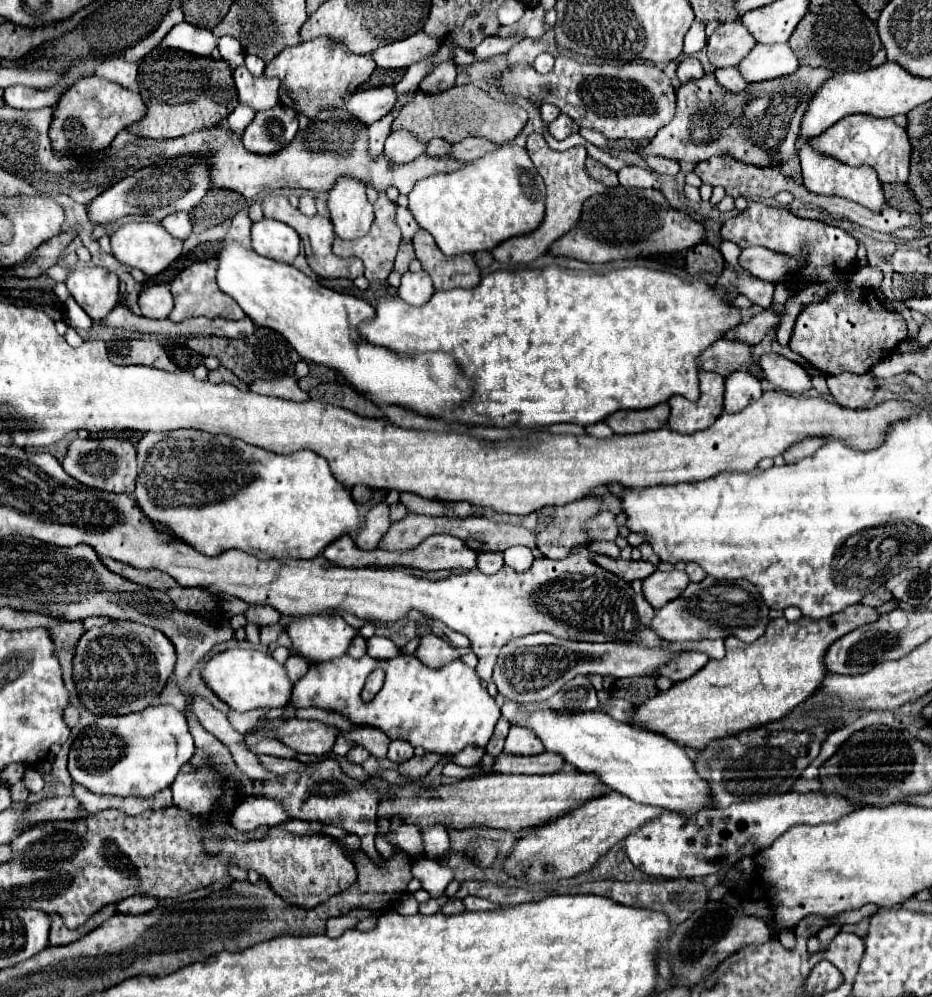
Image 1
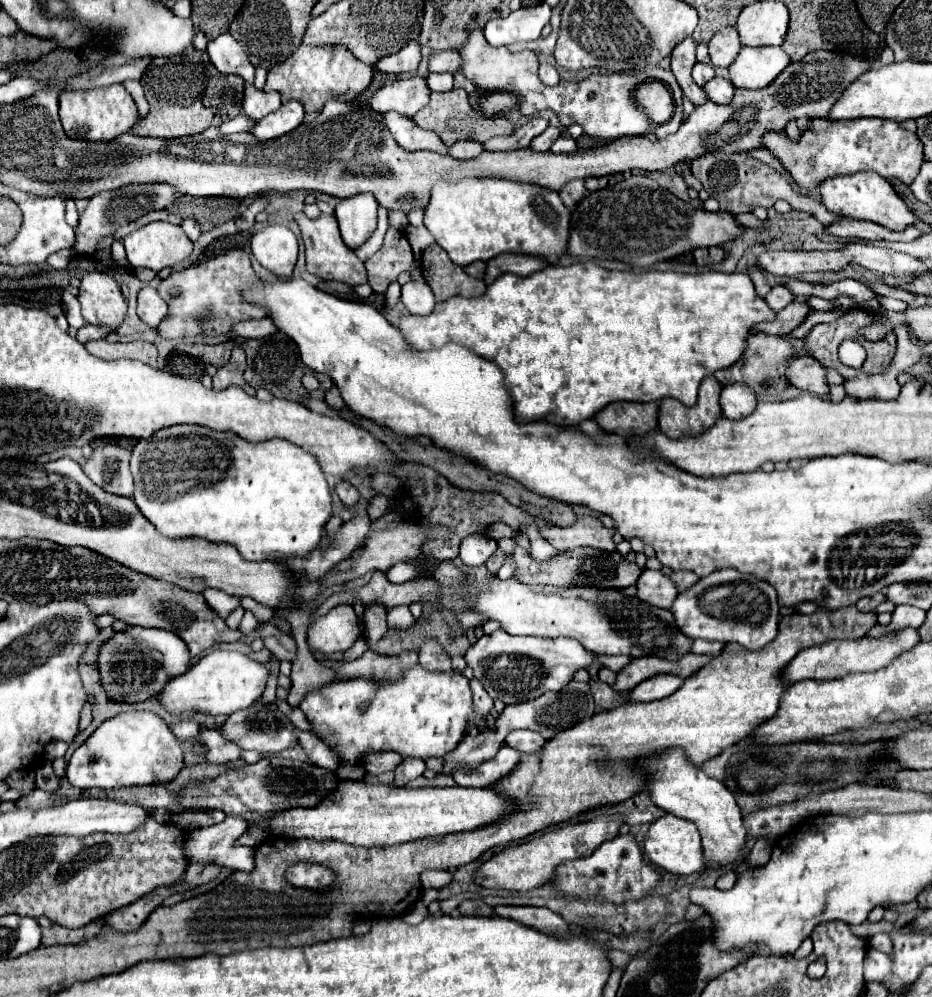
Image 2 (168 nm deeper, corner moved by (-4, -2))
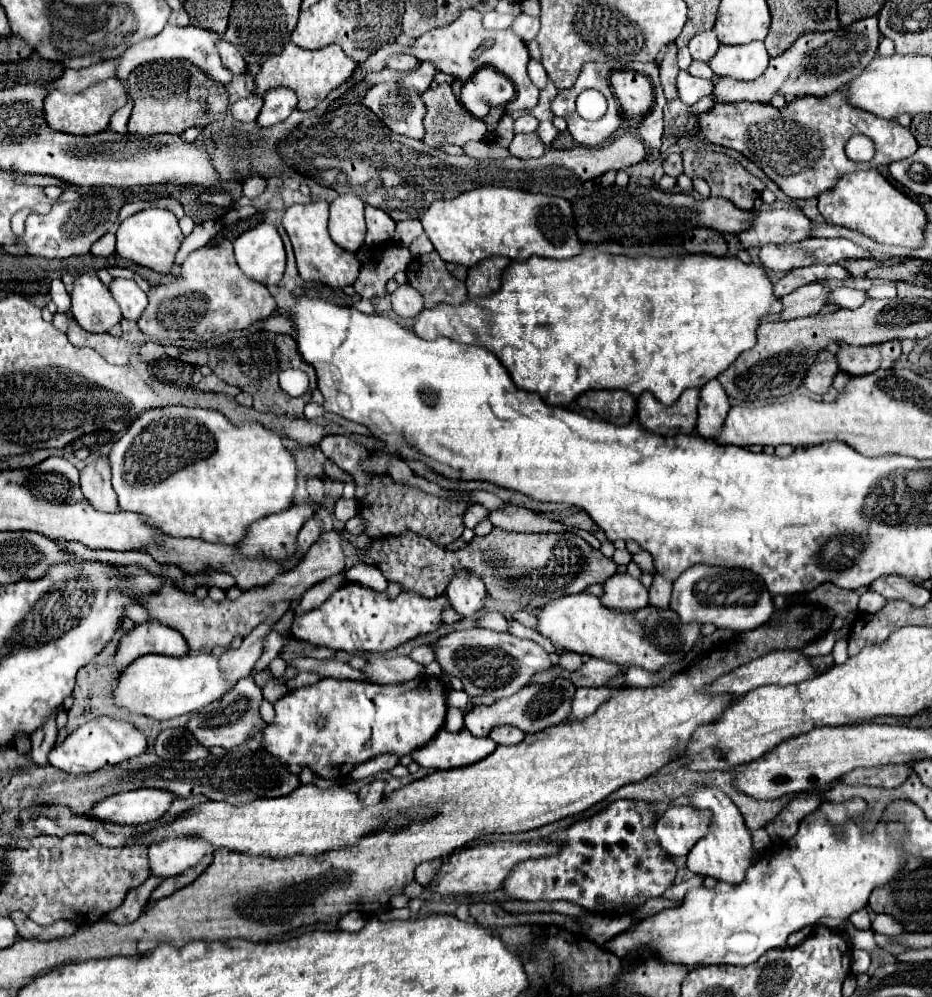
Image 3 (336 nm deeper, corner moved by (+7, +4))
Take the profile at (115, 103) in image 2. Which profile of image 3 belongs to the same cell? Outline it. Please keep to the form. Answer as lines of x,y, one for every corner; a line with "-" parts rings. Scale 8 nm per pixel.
109,78
103,82
97,82
83,92
69,94
63,90
51,90
45,98
45,120
47,124
57,132
69,132
69,134
97,134
103,132
109,126
109,120
113,112
117,112
127,102
125,86
117,78

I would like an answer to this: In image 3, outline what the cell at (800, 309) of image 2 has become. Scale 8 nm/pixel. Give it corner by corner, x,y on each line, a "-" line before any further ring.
821,284
801,286
781,298
783,310
779,318
793,320
793,318
803,318
803,316
815,316
827,304
827,294
829,290

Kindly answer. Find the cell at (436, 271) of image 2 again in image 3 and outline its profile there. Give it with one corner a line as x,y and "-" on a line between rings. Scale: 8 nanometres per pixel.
435,250
409,262
407,282
421,292
425,308
433,308
439,302
461,304
467,300
465,284
447,270
445,262

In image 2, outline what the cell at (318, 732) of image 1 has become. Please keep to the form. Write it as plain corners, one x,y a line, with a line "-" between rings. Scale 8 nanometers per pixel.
258,698
250,708
230,714
226,722
220,726
220,734
222,738
238,744
242,750
256,750
262,754
276,754
280,750
288,750
298,744
296,728
288,720
288,716
282,714
274,702
264,702
262,698

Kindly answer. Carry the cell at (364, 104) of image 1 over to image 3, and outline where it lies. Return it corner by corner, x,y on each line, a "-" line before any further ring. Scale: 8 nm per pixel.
421,62
421,64
417,66
417,70
413,70
413,72
409,72
409,74
403,74
403,78
399,78
397,84
399,84
403,90
409,88
409,90
417,90
417,94
423,94
423,92
429,88
433,76
435,76
433,64

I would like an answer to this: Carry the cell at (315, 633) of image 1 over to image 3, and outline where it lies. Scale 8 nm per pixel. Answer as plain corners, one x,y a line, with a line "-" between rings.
345,584
343,588
335,590
331,594
331,598
327,598
319,608
309,610
303,616
295,616
295,622
291,626
291,632
295,638
311,642
315,646
325,646
325,648
335,648
335,650
345,650
345,652
385,652
391,650
419,634
427,634
427,632
435,632
441,626
441,610
449,606
445,596
427,600
415,592
401,592
395,600
389,600
385,592
373,592
365,586
357,586
357,584

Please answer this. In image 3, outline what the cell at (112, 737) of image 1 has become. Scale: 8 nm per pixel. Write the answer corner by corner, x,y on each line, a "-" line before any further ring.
99,716
89,720
87,724
79,726
73,734
69,734
63,744
55,746
49,752
49,764
65,770
69,774
75,776
83,776
83,774
91,774
95,770
101,770
107,764
121,764
125,760
137,758
141,754
145,754
149,750
149,742
147,736
131,722
127,720
115,720
109,716

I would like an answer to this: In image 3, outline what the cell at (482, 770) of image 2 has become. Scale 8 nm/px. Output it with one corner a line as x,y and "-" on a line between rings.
441,730
427,746
413,752
413,760
431,770
451,770
451,768
463,768
471,766
489,754
493,754
497,744
487,738
475,738
467,730
461,730
459,734
451,734
447,730

